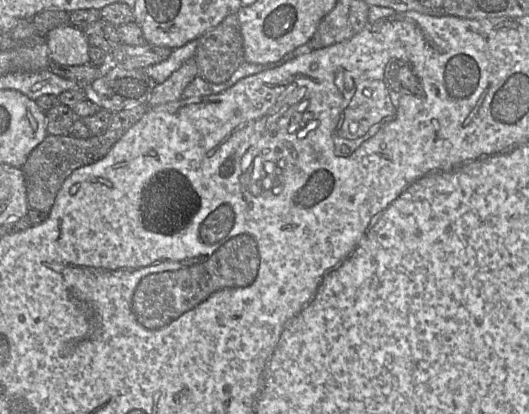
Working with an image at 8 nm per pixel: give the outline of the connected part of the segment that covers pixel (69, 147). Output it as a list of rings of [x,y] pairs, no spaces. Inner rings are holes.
[[[147,105],[132,106],[112,114],[107,130],[88,139],[74,138],[69,135],[47,135],[29,154],[21,167],[26,185],[27,203],[30,209],[49,213],[58,191],[71,173],[83,166],[102,159],[122,135],[147,112]]]

